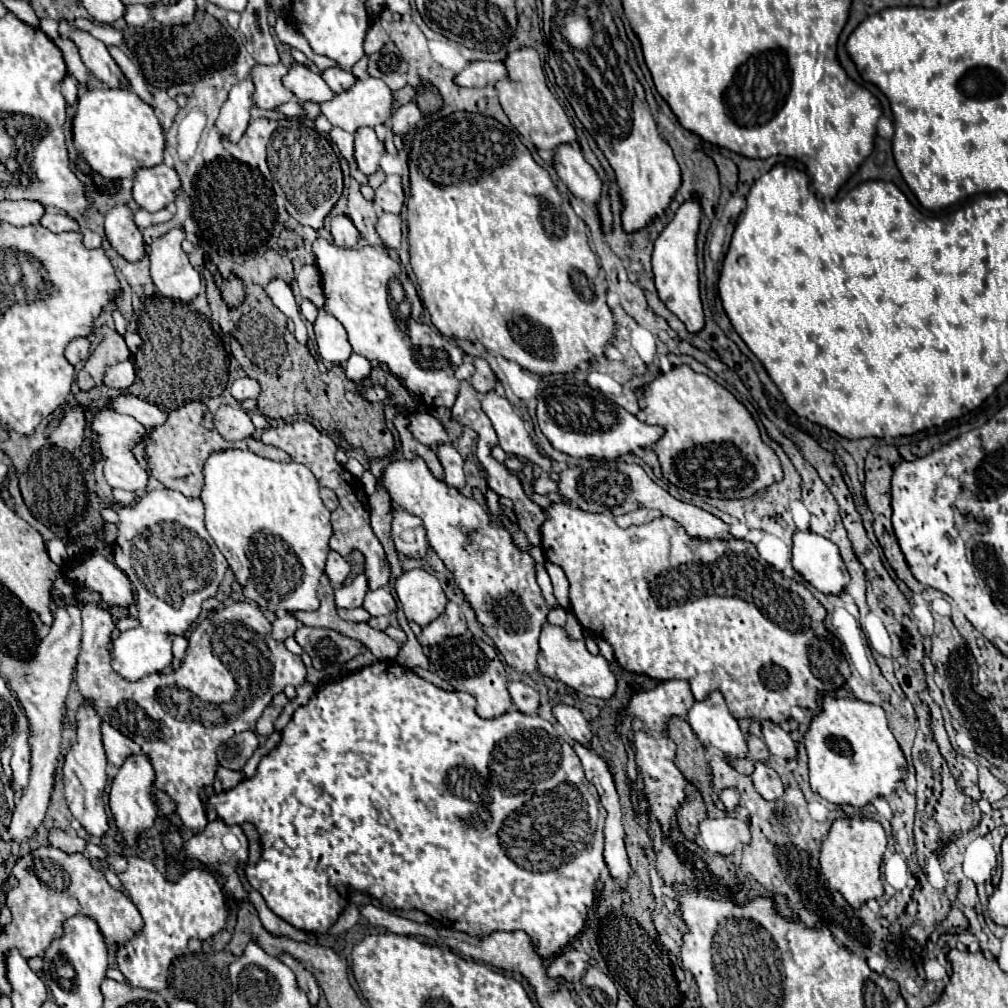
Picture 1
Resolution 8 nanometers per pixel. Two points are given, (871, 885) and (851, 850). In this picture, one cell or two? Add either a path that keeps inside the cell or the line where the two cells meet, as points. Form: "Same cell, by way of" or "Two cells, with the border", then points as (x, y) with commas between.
Same cell, by way of (853, 871)

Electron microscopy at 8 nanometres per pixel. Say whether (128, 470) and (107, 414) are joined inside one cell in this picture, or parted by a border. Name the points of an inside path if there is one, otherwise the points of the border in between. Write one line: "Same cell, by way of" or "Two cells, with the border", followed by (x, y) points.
Same cell, by way of (119, 441)

